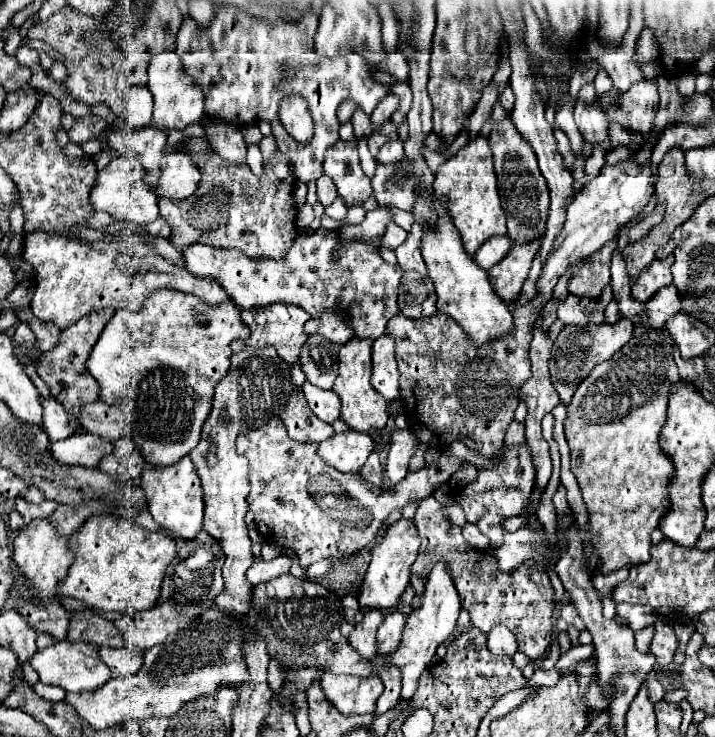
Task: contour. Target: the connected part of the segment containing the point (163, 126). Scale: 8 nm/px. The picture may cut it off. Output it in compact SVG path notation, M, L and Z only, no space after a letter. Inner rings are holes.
M160 52L148 66L148 90L154 96L154 126L160 130L180 130L186 124L200 122L204 116L204 94L194 78L184 74L176 52Z

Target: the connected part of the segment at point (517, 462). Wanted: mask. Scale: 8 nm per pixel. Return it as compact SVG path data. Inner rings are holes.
M522 444L520 448L510 450L504 456L504 460L498 464L498 468L492 468L492 470L478 468L478 478L466 484L464 488L458 488L454 492L454 500L462 506L466 520L478 526L478 530L490 540L490 546L494 548L502 544L502 538L506 534L502 522L522 512L522 508L526 506L532 494L532 488L534 488L534 466L526 444Z

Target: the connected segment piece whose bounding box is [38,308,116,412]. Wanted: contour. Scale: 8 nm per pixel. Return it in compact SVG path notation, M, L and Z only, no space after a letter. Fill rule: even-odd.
M104 308L104 310L98 310L98 312L90 312L86 314L84 318L80 318L78 322L74 322L72 326L64 328L62 334L60 334L60 340L56 344L54 350L50 350L50 354L44 354L40 358L40 364L38 364L38 376L50 386L52 390L52 396L70 412L70 392L74 398L78 398L80 402L92 402L98 398L98 384L96 380L88 374L84 362L92 350L92 346L96 344L100 332L104 330L106 322L114 316L114 308ZM70 382L72 384L72 390L70 390Z

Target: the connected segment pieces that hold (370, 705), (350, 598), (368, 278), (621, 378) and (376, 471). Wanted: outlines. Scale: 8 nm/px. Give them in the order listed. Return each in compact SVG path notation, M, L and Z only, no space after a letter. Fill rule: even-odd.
M318 672L320 686L326 700L338 708L344 716L350 714L372 714L378 696L384 692L384 684L376 676L332 676L330 672Z
M348 594L342 599L342 605L344 610L346 610L346 622L354 628L356 626L356 622L354 622L354 616L356 616L356 612L358 612L358 608L360 608L360 604L358 604L358 600L356 600L356 596L354 594Z
M318 228L312 236L300 234L282 260L250 260L238 250L214 250L214 246L200 246L200 242L184 246L180 254L184 258L184 266L192 274L220 280L238 308L268 306L280 300L298 304L312 316L328 308L346 308L352 314L352 328L356 336L374 340L386 332L386 322L398 314L396 300L402 270L400 266L386 264L376 246L360 242L344 246L338 262L334 262L330 252L336 244L338 238L334 230Z
M666 328L662 330L650 330L650 334L642 334L642 338L630 338L630 342L626 342L626 346L616 352L610 360L598 364L590 376L576 388L574 392L574 398L570 400L568 404L568 418L564 420L564 428L566 428L566 438L568 438L568 444L570 444L570 454L572 454L572 472L580 484L580 490L582 490L582 498L584 498L584 504L586 504L586 510L590 512L590 532L592 532L592 546L594 546L594 554L598 556L598 562L600 562L600 568L602 568L602 574L608 574L608 572L614 572L626 564L644 564L650 560L650 534L654 528L658 528L658 522L660 518L664 518L664 514L668 512L668 484L672 482L672 476L674 476L674 464L670 462L670 456L666 456L666 452L662 452L660 448L660 430L664 428L666 424L666 418L668 418L668 398L670 398L670 390L674 384L680 382L680 376L678 376L678 368L676 368L676 362L674 362L674 338L670 336L670 332ZM582 454L582 462L578 464L576 456Z
M376 450L370 454L370 458L366 460L366 464L362 466L362 478L368 480L368 482L372 482L374 486L382 486L384 468L382 468L382 462L380 462Z

